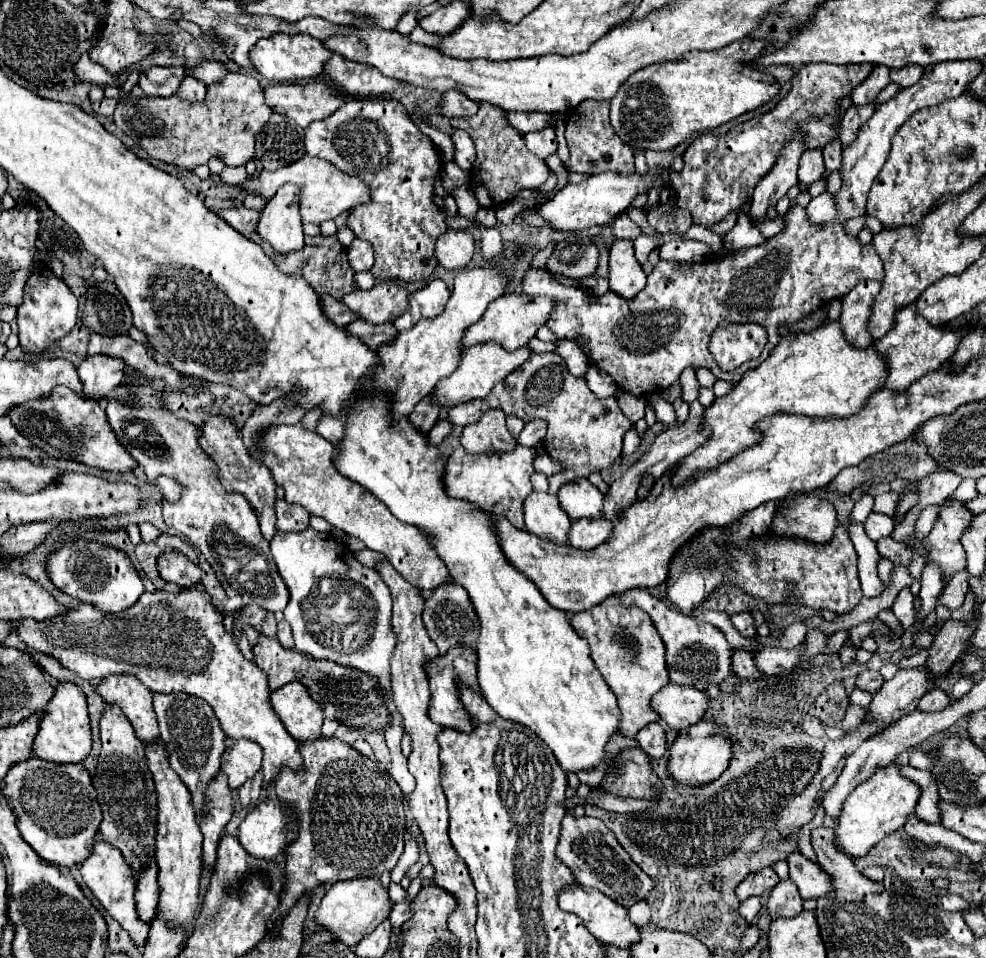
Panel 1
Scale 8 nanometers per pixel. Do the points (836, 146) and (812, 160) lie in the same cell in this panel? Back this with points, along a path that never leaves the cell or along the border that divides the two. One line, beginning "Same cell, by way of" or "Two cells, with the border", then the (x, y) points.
Two cells, with the border (823, 148), (822, 158), (824, 161), (825, 176)

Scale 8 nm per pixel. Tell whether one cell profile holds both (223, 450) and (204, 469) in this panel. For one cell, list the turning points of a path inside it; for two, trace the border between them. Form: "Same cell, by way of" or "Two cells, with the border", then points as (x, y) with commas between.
Two cells, with the border (200, 427), (201, 438), (199, 441), (201, 447), (217, 466), (217, 475), (222, 486), (224, 486), (224, 490), (229, 493), (237, 493)

